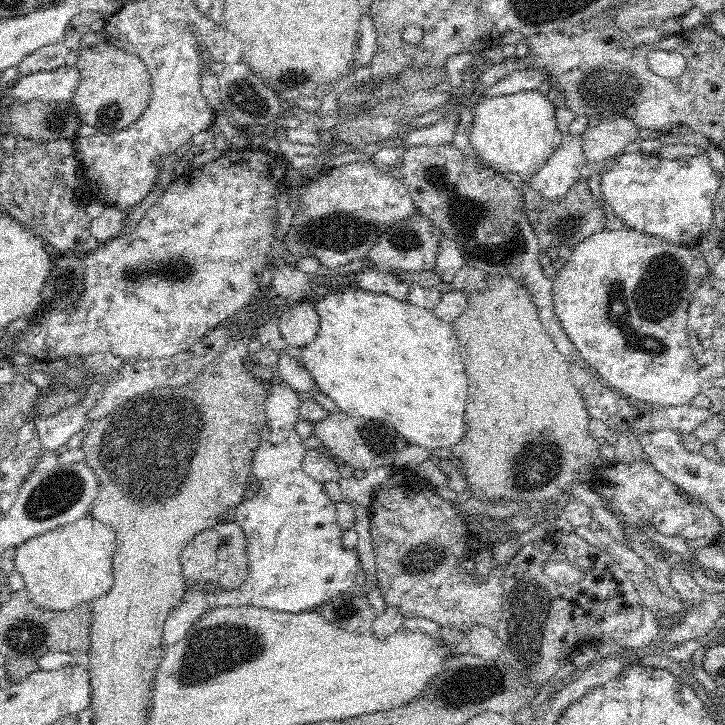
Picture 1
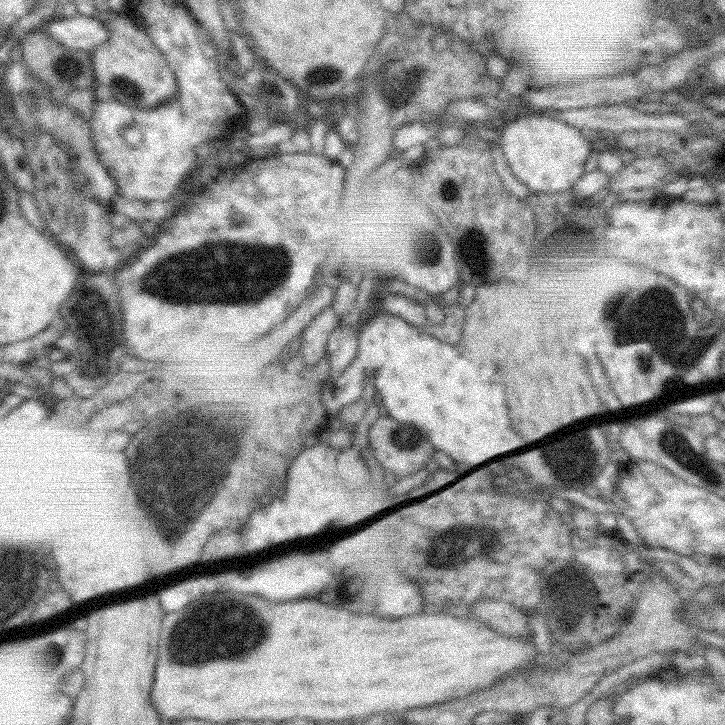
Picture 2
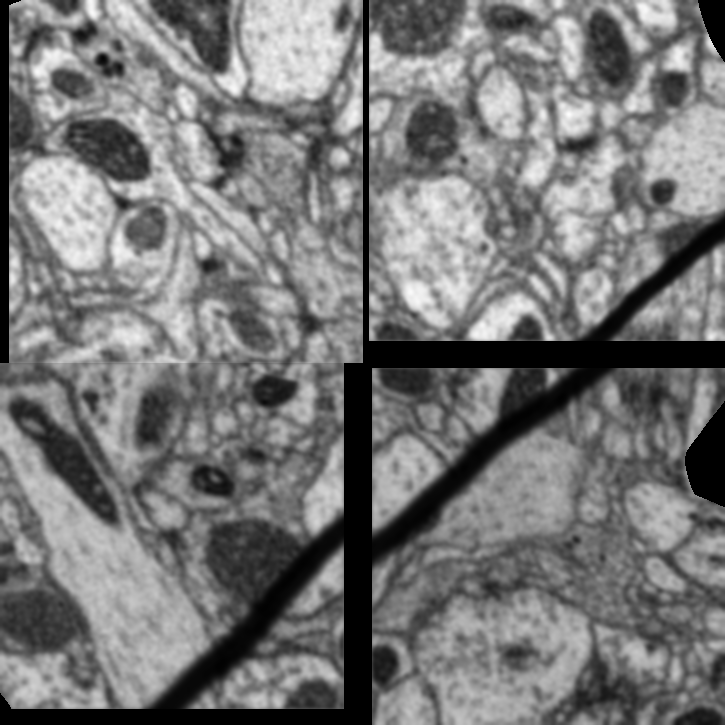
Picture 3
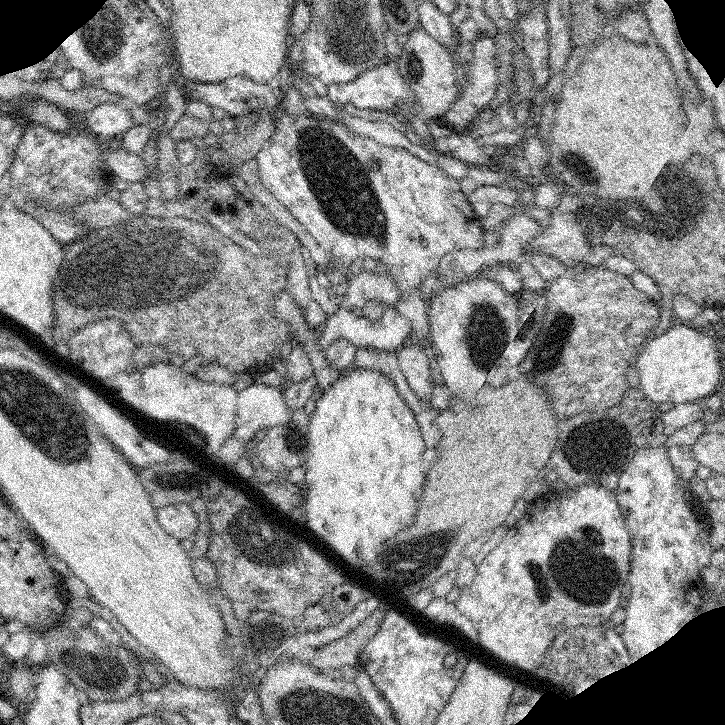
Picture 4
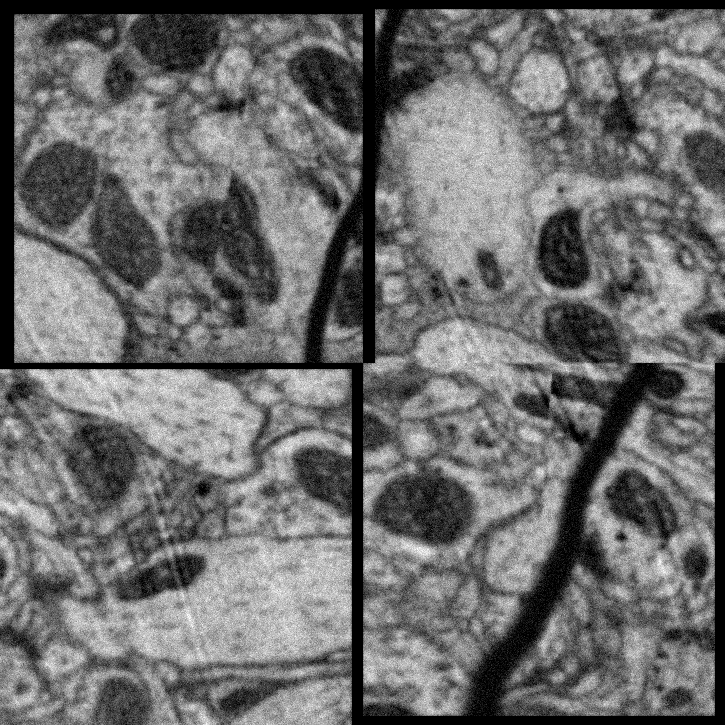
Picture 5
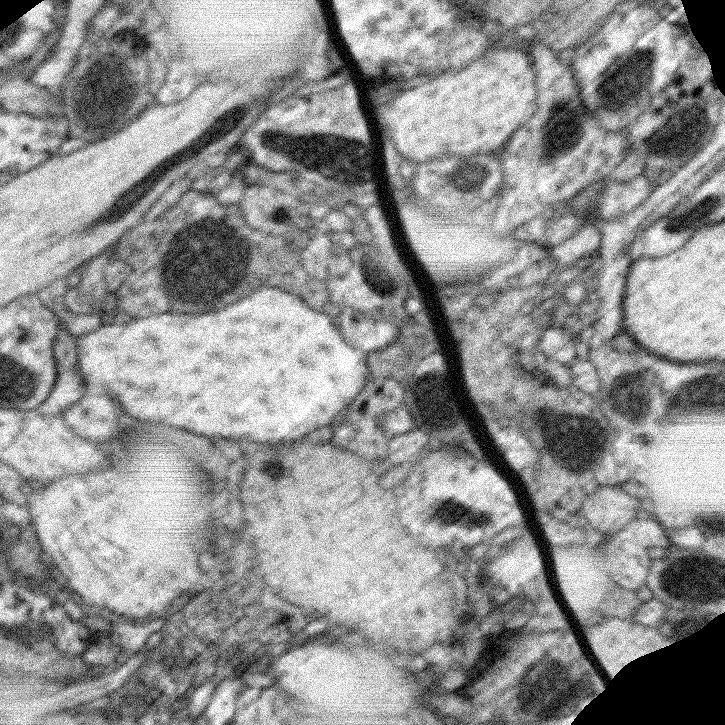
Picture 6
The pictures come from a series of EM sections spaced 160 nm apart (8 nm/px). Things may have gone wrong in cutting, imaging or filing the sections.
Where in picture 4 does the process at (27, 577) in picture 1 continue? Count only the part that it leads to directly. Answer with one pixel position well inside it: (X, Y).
(13, 265)

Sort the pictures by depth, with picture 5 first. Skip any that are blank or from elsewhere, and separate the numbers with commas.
5, 6, 3, 4, 2, 1

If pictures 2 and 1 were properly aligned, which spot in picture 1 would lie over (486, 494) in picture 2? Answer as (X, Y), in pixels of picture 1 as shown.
(455, 494)

